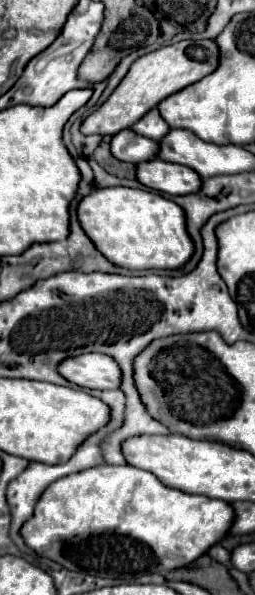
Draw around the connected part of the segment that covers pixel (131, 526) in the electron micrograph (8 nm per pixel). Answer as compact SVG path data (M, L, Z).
M109 466L81 470L49 484L33 510L33 516L21 526L25 544L39 556L45 556L67 570L87 572L103 578L137 578L141 574L161 574L191 564L209 546L217 544L233 522L233 510L227 502L201 494L187 494L161 484L155 476L135 466Z

